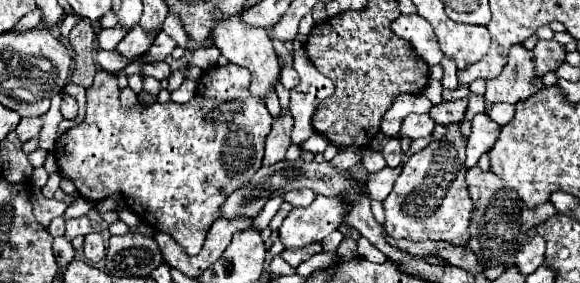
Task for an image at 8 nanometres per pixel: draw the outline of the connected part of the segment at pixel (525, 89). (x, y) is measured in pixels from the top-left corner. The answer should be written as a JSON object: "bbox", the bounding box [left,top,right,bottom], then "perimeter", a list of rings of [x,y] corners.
{"bbox":[484,44,544,104],"perimeter":[[[514,44],[510,48],[508,64],[504,66],[502,74],[486,82],[484,98],[492,104],[496,102],[516,104],[520,100],[530,98],[540,88],[544,88],[544,84],[542,84],[542,76],[536,76],[534,72],[532,50],[526,50],[522,44]]]}

